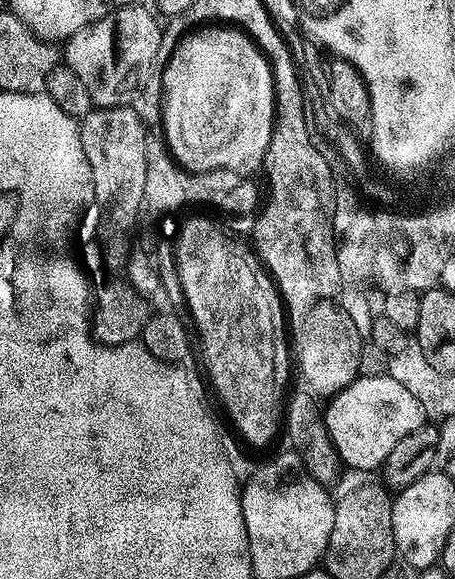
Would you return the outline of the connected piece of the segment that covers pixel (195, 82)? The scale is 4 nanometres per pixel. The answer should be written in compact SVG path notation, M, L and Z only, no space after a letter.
M209 25L199 30L190 32L180 40L163 71L163 126L161 128L164 142L175 162L180 168L191 173L209 173L219 169L231 169L233 172L243 175L239 177L249 177L249 174L262 168L264 158L267 155L269 137L272 135L272 125L274 123L275 92L274 79L271 73L271 64L266 55L260 51L259 47L252 42L250 35L240 28L229 25Z

